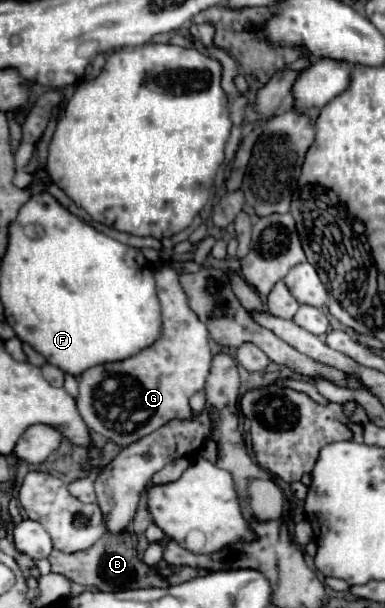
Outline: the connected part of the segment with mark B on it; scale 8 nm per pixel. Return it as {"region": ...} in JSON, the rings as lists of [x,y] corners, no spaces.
{"region":[[[106,531],[96,545],[84,551],[76,553],[60,553],[52,551],[48,555],[48,561],[52,565],[52,573],[60,573],[68,577],[68,581],[94,587],[98,591],[126,591],[126,589],[148,589],[148,587],[168,587],[168,581],[158,573],[156,567],[146,565],[142,559],[138,559],[136,553],[138,537],[130,531],[120,531],[120,533],[110,533]]]}

